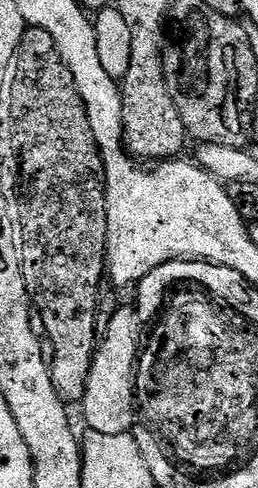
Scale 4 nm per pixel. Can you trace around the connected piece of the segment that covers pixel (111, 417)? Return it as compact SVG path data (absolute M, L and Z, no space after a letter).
M117 307L113 311L106 329L108 337L99 341L96 358L92 362L92 376L82 401L87 427L98 434L131 433L136 428L131 411L131 364L136 347L136 324L138 314L135 307Z

